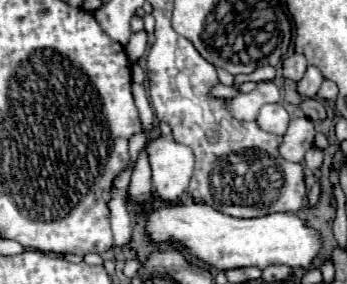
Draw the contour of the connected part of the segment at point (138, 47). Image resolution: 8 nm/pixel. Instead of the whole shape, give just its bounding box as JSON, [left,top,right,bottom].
[127,29,147,63]

